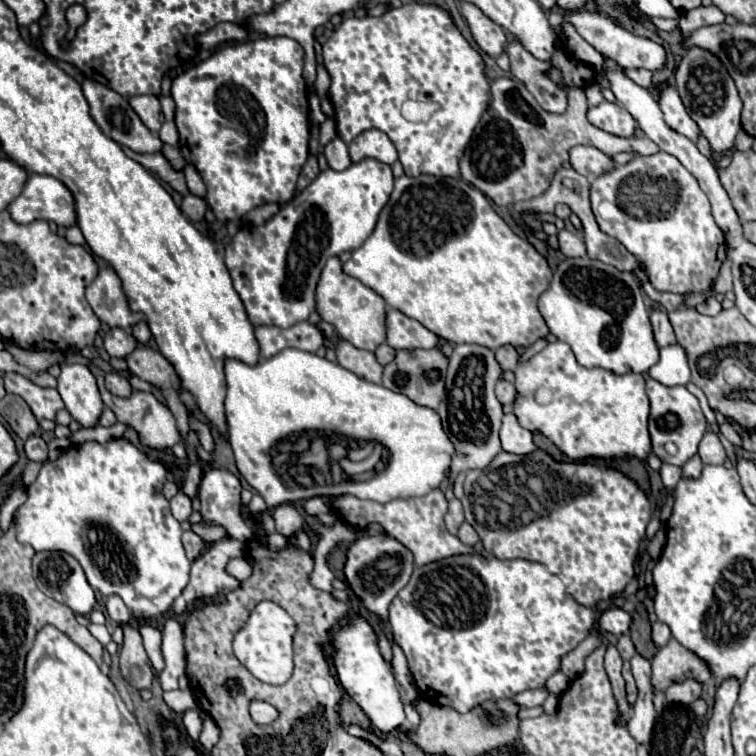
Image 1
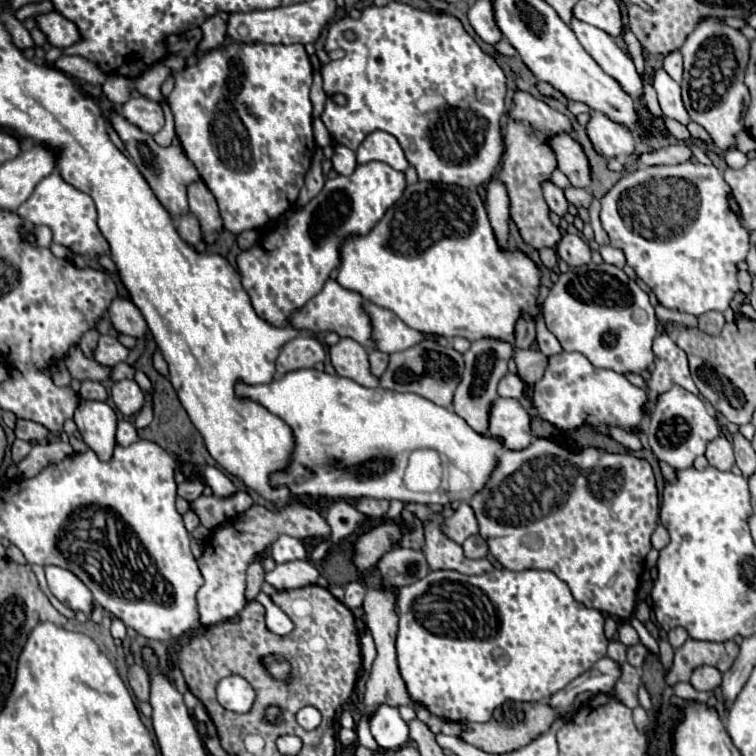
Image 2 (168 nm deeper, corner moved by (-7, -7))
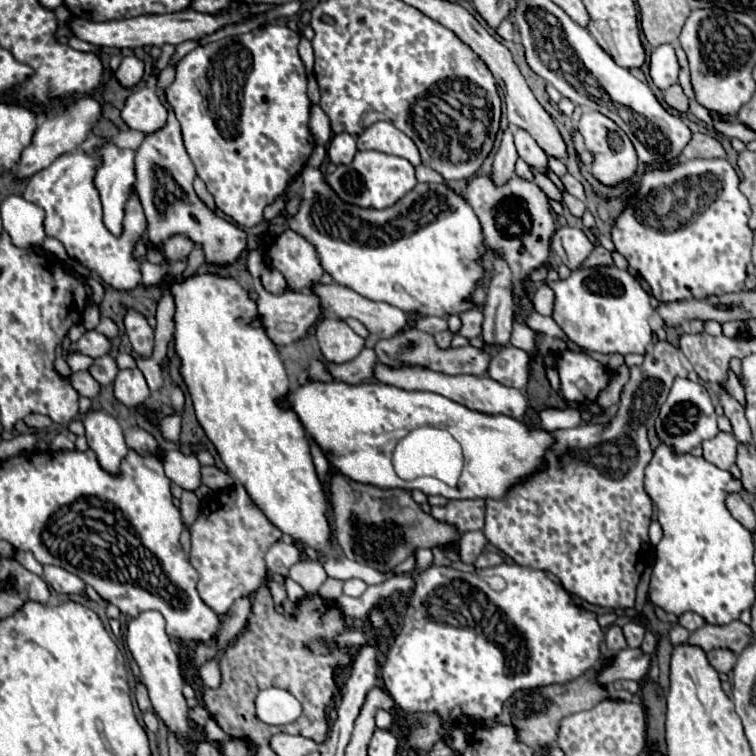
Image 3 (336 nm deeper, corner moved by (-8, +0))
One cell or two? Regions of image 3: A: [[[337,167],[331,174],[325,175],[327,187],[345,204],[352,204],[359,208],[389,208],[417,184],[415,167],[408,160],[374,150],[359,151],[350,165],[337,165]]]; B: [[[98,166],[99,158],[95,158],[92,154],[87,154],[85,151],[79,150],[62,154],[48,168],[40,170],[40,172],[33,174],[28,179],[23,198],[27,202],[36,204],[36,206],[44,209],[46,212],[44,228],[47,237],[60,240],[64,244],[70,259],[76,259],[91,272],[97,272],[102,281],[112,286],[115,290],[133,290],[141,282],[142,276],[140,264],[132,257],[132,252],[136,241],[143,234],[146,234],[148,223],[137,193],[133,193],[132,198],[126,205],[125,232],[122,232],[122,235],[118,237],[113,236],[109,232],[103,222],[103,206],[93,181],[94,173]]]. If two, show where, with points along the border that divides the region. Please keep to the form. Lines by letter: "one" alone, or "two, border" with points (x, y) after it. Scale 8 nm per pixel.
A: one
B: one

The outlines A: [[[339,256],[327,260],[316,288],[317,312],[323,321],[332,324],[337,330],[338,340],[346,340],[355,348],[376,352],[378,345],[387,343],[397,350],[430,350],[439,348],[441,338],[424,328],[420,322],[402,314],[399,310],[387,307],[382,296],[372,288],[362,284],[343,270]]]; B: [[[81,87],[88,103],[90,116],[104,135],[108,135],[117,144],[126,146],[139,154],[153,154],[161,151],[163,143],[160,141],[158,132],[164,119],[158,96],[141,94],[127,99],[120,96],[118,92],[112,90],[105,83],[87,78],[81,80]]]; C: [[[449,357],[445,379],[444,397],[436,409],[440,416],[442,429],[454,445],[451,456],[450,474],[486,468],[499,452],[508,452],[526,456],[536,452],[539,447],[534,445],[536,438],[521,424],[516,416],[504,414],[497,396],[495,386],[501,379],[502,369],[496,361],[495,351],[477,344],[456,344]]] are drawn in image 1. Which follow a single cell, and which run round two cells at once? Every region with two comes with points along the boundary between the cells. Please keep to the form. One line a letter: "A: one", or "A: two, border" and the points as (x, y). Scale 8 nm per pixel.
A: two, border (387, 307), (385, 310), (387, 342)
B: two, border (128, 99), (127, 102), (139, 119), (153, 133), (157, 134)
C: two, border (505, 414), (501, 419), (498, 432), (500, 445), (503, 450)

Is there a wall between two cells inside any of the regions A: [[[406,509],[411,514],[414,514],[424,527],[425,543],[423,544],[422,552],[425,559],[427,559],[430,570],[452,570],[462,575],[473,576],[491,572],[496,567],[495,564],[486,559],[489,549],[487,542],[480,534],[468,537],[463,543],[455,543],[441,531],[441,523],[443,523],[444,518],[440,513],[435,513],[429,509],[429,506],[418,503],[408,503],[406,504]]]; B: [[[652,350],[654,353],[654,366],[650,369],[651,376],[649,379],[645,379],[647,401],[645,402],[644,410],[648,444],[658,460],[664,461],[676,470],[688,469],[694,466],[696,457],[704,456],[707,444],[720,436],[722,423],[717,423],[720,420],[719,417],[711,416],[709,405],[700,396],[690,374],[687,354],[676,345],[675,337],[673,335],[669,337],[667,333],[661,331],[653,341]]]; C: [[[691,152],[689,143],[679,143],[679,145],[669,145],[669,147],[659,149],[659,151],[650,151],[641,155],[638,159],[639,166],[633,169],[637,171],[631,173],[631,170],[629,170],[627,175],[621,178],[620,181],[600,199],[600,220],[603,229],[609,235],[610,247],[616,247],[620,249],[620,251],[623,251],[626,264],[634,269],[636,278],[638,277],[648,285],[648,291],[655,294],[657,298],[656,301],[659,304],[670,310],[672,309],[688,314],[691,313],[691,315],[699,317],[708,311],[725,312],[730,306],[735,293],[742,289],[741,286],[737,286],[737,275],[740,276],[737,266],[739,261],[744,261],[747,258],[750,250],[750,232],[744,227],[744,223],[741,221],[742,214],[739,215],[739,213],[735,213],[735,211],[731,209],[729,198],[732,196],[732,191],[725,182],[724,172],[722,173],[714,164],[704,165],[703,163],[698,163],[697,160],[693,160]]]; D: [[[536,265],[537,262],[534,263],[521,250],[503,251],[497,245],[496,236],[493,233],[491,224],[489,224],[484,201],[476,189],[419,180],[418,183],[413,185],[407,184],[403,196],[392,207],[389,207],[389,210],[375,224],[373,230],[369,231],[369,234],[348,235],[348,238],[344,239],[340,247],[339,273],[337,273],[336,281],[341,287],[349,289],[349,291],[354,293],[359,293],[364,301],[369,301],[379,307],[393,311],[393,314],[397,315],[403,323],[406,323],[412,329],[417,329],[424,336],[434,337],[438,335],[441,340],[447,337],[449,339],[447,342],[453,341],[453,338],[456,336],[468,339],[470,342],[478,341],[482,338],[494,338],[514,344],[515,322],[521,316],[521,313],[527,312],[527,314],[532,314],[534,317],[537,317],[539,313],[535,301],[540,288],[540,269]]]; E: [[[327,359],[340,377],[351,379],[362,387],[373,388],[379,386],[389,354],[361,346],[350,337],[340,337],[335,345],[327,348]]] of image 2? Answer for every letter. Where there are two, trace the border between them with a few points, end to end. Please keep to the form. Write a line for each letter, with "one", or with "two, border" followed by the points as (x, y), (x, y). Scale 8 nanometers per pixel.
A: two, border (460, 543), (462, 552), (467, 557), (474, 559), (485, 558)
B: two, border (699, 396), (679, 384), (675, 384), (657, 398), (654, 409), (646, 422)
C: two, border (692, 159), (670, 165), (639, 165)
D: one
E: two, border (369, 349), (367, 351), (368, 367), (370, 372), (378, 378)

